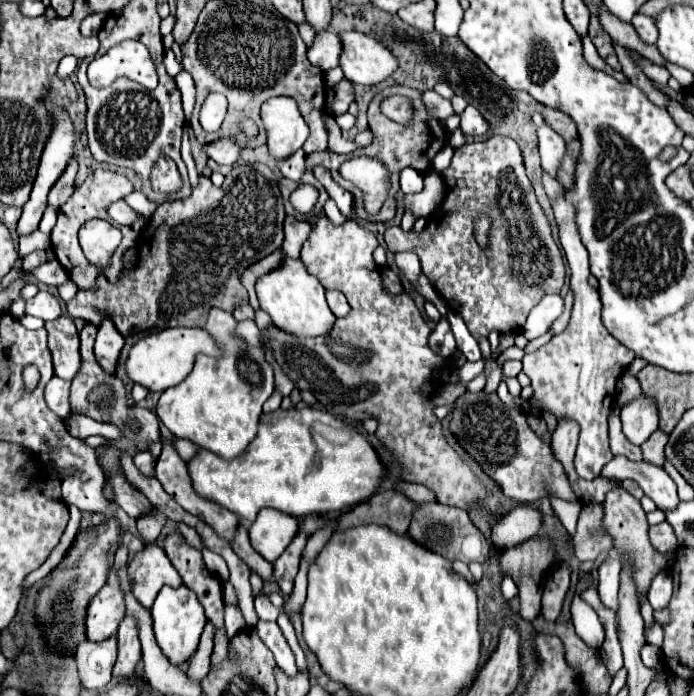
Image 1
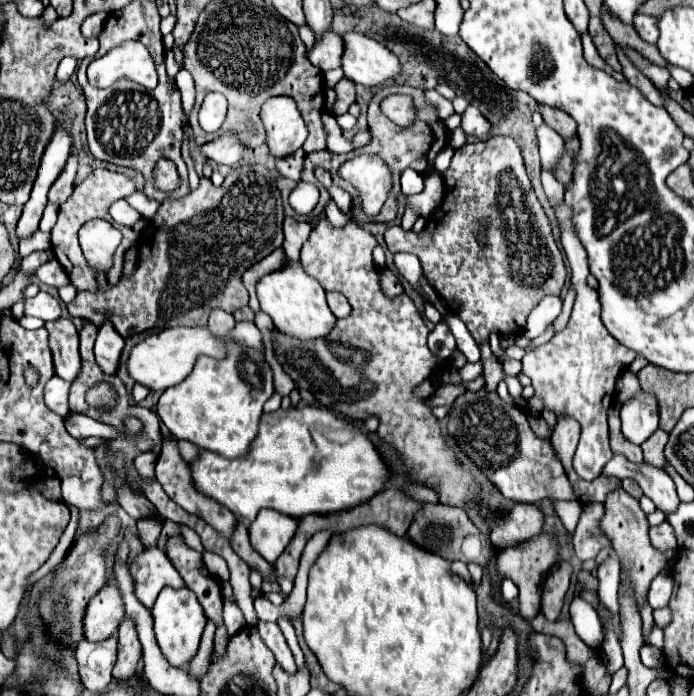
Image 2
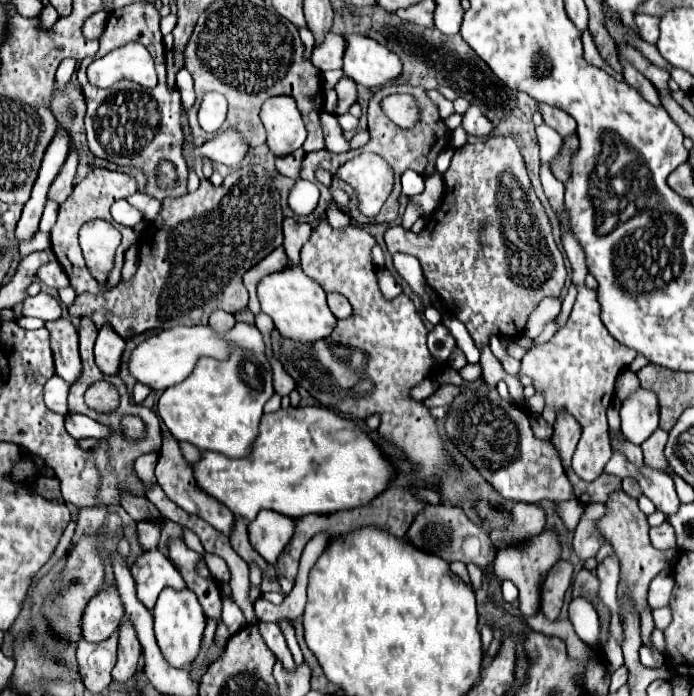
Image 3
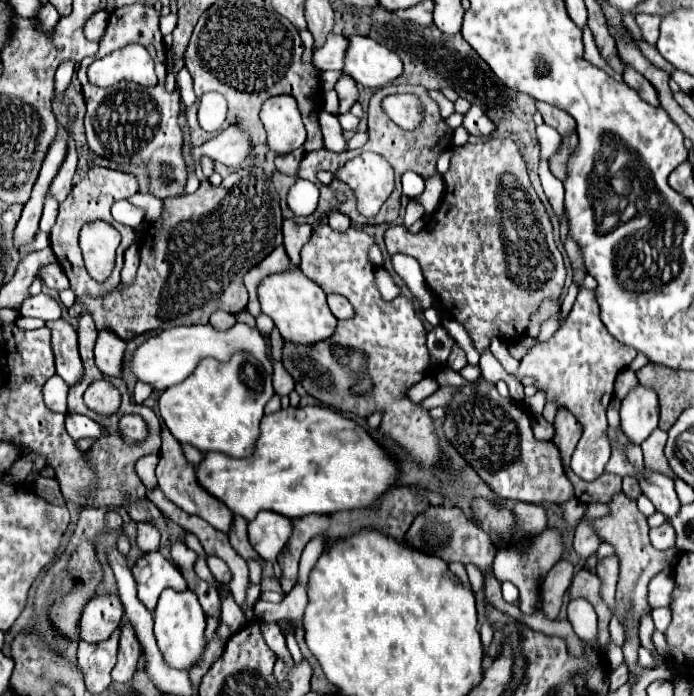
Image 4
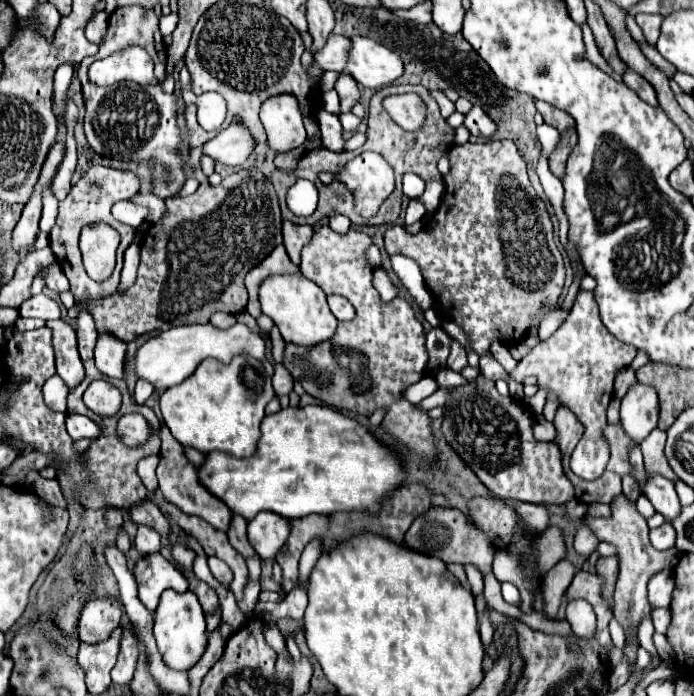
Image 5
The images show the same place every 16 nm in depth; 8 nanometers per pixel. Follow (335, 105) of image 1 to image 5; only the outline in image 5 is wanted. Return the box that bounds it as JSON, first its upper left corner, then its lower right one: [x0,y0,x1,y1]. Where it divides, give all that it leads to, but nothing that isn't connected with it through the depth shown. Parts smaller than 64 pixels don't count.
[336,72,360,112]

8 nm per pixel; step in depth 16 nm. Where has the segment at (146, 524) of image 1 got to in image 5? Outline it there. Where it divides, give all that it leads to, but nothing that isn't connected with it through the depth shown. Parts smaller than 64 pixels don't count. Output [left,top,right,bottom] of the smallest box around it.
[134,526,160,556]

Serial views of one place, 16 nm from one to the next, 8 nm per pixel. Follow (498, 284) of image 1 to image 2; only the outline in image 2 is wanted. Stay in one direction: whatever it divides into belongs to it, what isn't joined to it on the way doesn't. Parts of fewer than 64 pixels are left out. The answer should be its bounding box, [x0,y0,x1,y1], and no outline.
[384,136,566,346]

